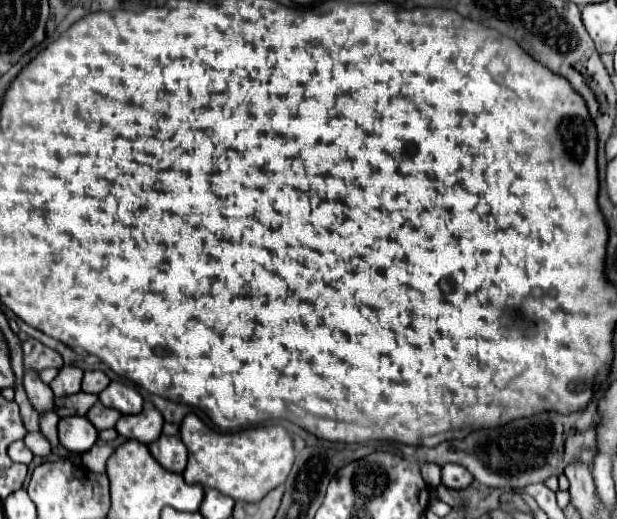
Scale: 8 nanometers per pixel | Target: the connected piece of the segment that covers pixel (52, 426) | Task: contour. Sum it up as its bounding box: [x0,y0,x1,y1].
[40,413,60,445]

